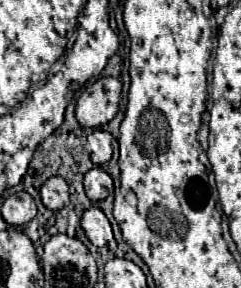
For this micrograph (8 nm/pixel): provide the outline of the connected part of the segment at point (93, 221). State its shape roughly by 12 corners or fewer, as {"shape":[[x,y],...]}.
{"shape":[[91,207],[81,217],[81,227],[95,247],[117,242],[105,213]]}

